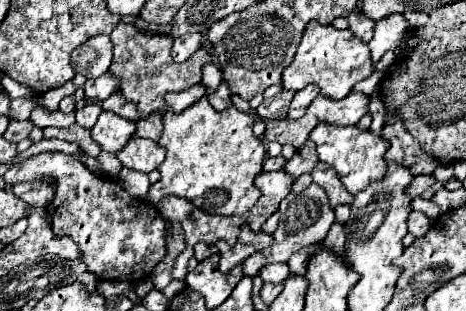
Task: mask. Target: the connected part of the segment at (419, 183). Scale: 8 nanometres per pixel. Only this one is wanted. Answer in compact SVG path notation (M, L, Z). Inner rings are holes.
M417 175L417 177L413 179L413 183L407 187L407 195L419 197L427 187L433 187L435 183L437 183L437 181L435 181L433 175Z

